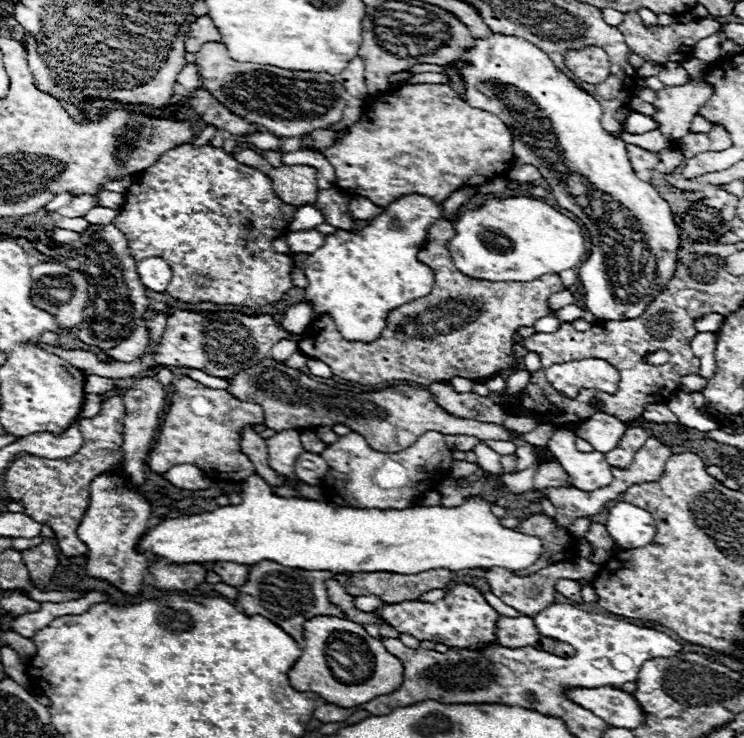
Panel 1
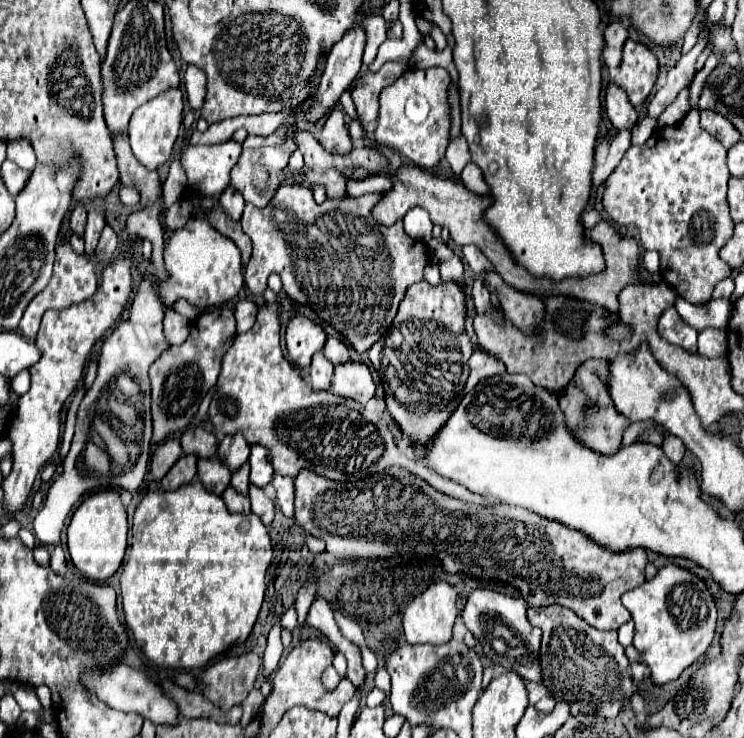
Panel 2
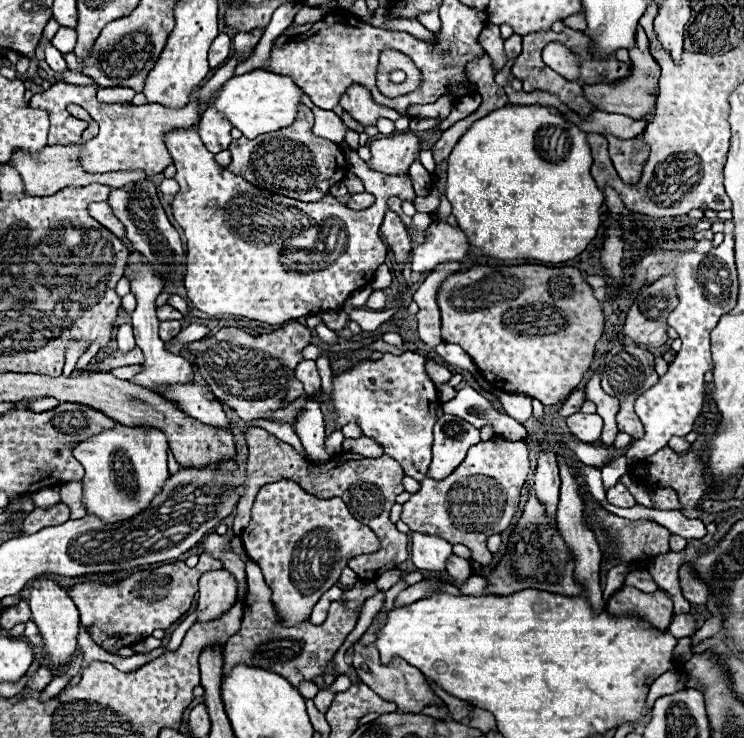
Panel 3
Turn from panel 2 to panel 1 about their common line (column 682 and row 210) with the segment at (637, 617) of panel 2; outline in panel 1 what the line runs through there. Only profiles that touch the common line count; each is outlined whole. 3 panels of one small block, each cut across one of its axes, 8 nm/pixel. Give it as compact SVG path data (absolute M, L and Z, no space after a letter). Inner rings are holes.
M492 32L488 38L476 38L476 46L460 54L456 60L466 62L456 68L464 84L464 100L474 108L492 112L510 128L514 138L514 160L536 166L556 196L556 202L576 214L588 228L594 246L588 260L578 268L584 286L582 308L598 320L638 318L646 306L664 292L672 278L676 270L676 252L680 250L680 236L668 202L660 198L654 186L636 178L626 152L626 142L602 128L598 100L564 76L546 52L518 36Z

